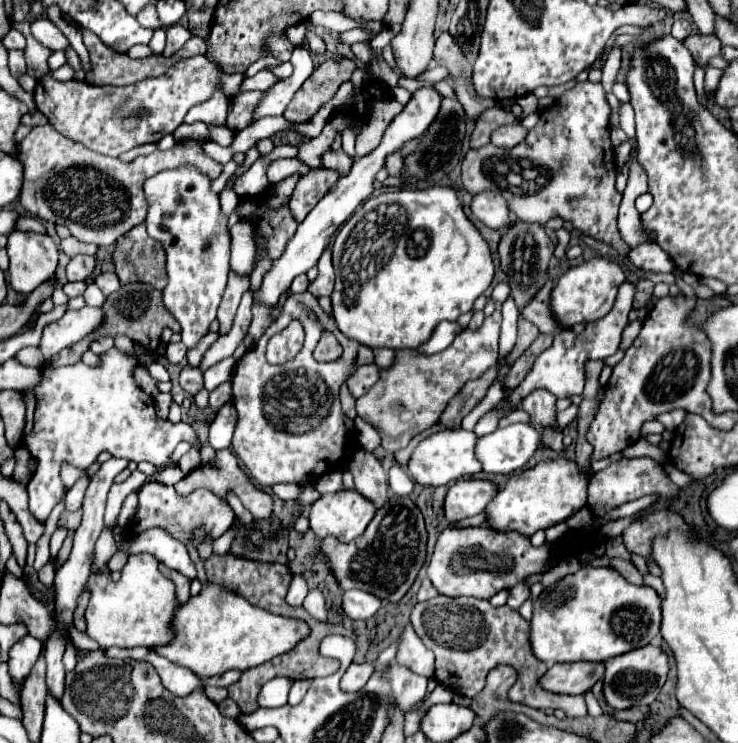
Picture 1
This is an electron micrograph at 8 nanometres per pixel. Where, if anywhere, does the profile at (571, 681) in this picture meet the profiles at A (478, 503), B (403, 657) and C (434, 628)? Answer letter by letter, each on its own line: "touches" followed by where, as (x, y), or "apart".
A: apart
B: apart
C: touches (555, 691)

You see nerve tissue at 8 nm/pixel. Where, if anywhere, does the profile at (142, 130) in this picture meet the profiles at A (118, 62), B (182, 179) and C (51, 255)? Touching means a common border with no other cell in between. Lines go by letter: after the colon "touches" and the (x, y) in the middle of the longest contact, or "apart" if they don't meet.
A: touches (146, 77)
B: apart
C: apart

